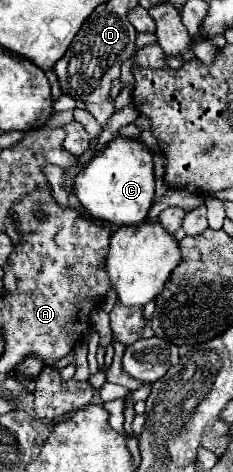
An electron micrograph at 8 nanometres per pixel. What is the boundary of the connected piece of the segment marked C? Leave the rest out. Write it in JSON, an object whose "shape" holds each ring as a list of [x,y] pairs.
{"shape":[[[117,134],[111,138],[93,160],[75,176],[73,192],[83,208],[97,220],[111,222],[115,226],[137,226],[145,222],[155,198],[153,154],[139,138],[127,138]]]}

